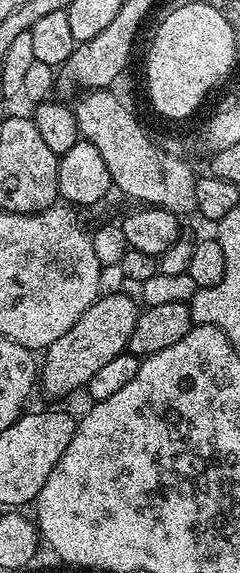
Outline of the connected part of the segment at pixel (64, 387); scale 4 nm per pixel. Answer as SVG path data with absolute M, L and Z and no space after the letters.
M103 294L80 317L80 321L76 321L76 325L64 333L64 337L52 341L52 345L46 348L46 360L40 363L40 391L42 387L48 398L62 399L81 387L83 390L107 361L127 350L139 314L140 307L128 296Z

